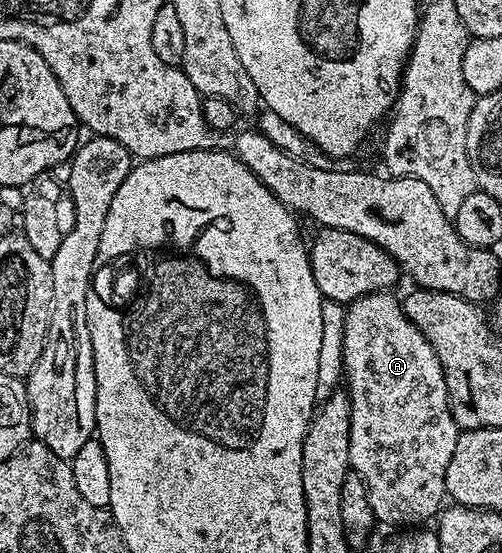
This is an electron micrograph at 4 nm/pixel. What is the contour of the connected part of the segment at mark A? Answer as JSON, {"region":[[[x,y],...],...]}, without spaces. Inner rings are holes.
{"region":[[[374,291],[346,304],[343,375],[351,402],[351,470],[365,481],[376,520],[407,529],[440,514],[447,495],[445,473],[461,428],[451,412],[445,373],[433,345],[393,296],[391,291]]]}

